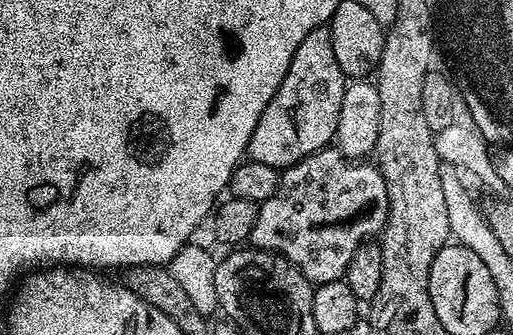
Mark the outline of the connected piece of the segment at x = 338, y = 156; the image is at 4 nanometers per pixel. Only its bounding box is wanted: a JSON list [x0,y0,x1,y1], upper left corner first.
[250,147,390,285]

